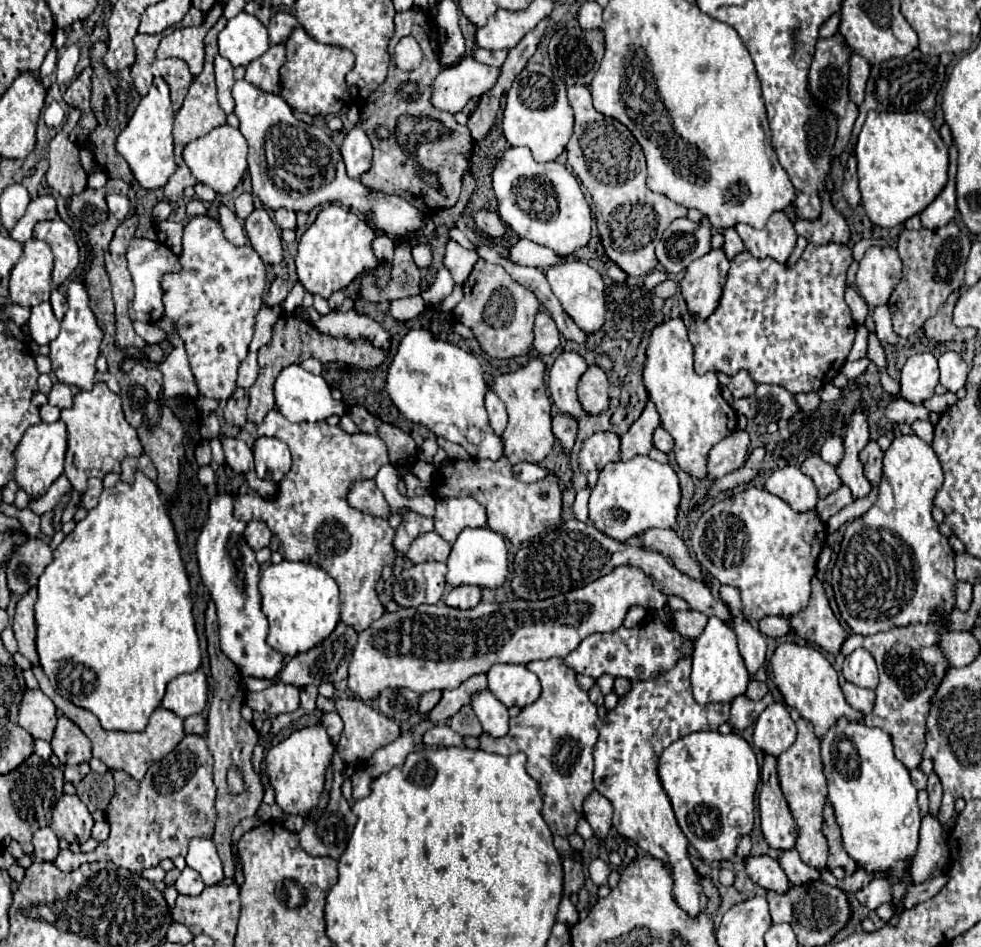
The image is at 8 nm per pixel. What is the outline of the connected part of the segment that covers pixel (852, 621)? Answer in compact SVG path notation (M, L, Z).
M897 435L893 439L891 447L885 451L885 457L883 457L883 479L881 479L881 485L879 485L877 503L865 515L861 515L853 523L849 523L849 527L845 529L845 535L841 539L841 545L839 545L837 561L835 561L833 571L831 571L831 575L833 575L831 587L835 591L835 601L837 601L839 613L845 619L845 623L851 627L853 633L875 635L879 631L887 631L891 627L903 627L903 625L909 625L913 621L929 621L933 607L943 607L943 609L951 609L953 607L953 603L955 603L955 581L957 581L955 573L953 573L955 551L951 549L947 537L943 537L939 533L939 525L935 523L935 519L931 515L931 511L933 511L933 499L935 499L937 491L941 489L941 485L943 485L943 471L941 471L941 465L937 461L937 455L933 453L933 449L929 445L925 445L917 435Z

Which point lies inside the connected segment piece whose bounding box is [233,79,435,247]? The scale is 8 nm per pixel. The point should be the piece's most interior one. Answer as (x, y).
(295, 166)

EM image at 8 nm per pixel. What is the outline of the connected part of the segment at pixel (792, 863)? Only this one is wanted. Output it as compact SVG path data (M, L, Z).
M795 849L783 851L781 857L779 857L779 865L787 873L787 877L789 877L789 881L791 881L793 887L799 887L799 885L805 885L805 883L821 879L819 869L813 869L813 867L805 865Z

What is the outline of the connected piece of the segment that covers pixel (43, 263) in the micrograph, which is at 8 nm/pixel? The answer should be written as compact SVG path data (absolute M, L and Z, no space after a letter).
M29 239L23 245L23 255L11 269L9 297L15 305L33 307L45 301L51 293L53 251L45 241Z

